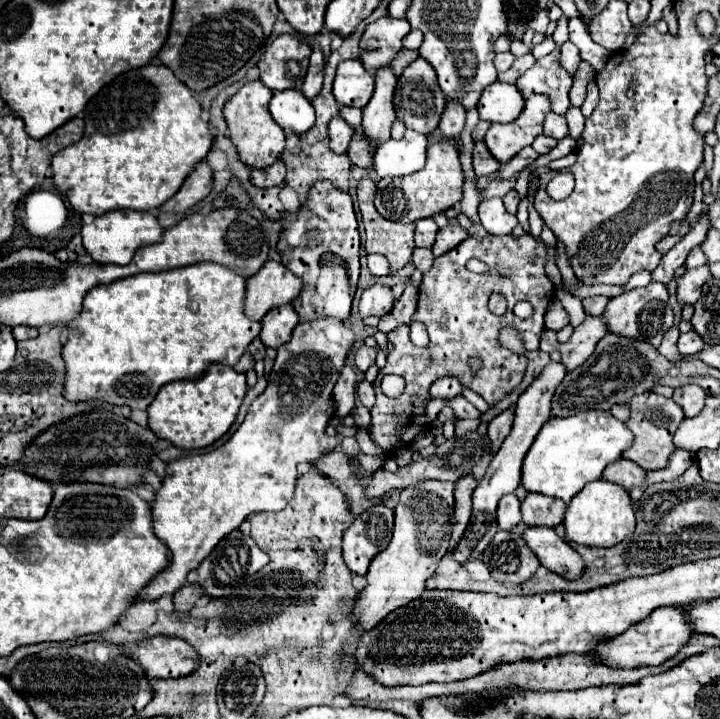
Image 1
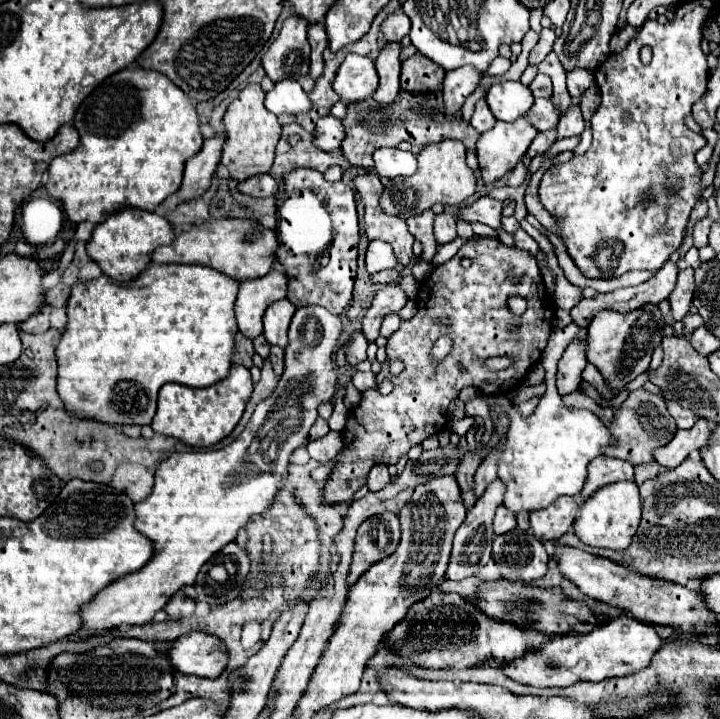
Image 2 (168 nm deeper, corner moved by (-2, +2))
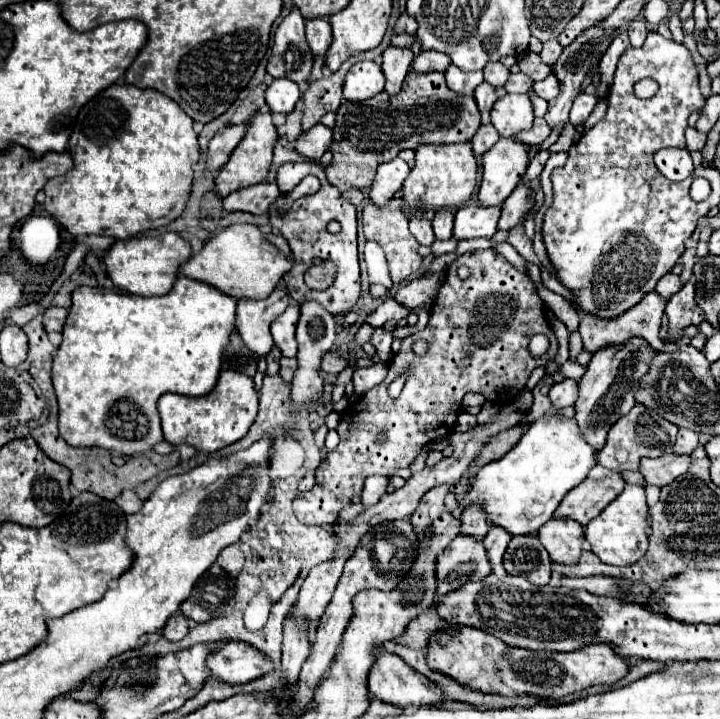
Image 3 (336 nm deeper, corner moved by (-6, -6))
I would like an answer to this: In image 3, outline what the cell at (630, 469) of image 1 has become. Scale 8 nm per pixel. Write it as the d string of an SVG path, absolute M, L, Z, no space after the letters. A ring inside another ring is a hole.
M594 465L588 477L574 487L554 511L554 517L572 517L580 525L588 525L590 519L602 513L602 509L612 503L624 489L620 473L614 473L602 465Z

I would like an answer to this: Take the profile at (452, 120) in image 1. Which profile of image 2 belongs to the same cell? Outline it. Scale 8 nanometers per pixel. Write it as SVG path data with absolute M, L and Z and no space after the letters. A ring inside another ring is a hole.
M470 65L448 71L444 77L444 105L446 105L446 113L450 115L458 115L466 97L478 87L482 75L478 75L478 71Z

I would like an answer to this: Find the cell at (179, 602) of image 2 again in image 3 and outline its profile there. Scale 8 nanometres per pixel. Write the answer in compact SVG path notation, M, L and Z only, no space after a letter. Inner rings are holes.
M178 613L176 617L170 617L162 629L162 635L168 641L178 641L188 633L188 619L182 617L182 613Z

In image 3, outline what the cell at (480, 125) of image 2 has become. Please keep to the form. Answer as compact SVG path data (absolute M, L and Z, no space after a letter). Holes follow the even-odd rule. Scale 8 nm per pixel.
M484 81L484 83L474 91L474 99L476 99L478 107L480 107L482 123L484 123L484 125L490 123L490 111L492 111L492 105L494 105L494 101L498 101L498 97L496 97L496 93L494 93L494 87L492 87L490 83Z

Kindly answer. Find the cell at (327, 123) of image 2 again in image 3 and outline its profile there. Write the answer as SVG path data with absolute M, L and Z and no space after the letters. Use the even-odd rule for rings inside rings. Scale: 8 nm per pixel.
M318 123L314 125L314 129L308 129L298 137L296 151L306 159L320 161L320 157L330 149L330 143L332 143L332 131L322 123Z

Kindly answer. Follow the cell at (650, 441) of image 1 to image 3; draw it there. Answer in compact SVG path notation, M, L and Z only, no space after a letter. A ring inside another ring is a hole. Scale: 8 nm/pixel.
M634 405L628 415L618 419L612 429L608 431L608 439L602 451L598 451L596 461L614 471L626 471L626 469L638 469L642 457L662 457L672 453L674 441L678 435L678 427L664 417L660 417L654 411L648 411L644 405Z

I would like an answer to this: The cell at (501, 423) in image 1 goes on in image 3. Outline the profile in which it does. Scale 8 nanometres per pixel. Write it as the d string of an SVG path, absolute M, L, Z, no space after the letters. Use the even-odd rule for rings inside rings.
M476 505L462 511L460 521L462 521L462 533L460 535L470 535L476 541L482 541L486 537L488 521L486 521L486 515L482 513L482 509L478 509Z

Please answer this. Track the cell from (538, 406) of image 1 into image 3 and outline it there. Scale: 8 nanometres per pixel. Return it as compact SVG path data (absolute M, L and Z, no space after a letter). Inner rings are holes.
M456 537L448 549L438 555L438 593L450 593L464 583L482 581L492 573L486 549L472 537Z

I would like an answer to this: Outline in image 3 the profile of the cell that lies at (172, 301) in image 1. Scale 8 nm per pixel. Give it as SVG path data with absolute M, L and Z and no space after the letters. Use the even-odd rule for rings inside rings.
M178 277L174 289L168 295L162 297L140 297L140 295L130 295L130 293L120 293L120 291L110 291L104 287L78 287L72 291L72 307L68 313L68 319L64 323L62 331L62 345L58 347L58 353L52 361L52 383L58 399L58 427L60 435L68 445L74 447L100 447L110 451L112 455L122 455L122 457L132 457L136 453L146 453L150 451L156 443L164 441L162 437L162 427L160 427L160 415L156 409L156 401L164 393L177 393L188 397L200 397L210 393L218 381L220 373L220 363L222 363L222 351L228 345L228 337L234 329L234 309L236 309L236 299L222 295L216 287L204 285L200 281L188 279L188 277Z

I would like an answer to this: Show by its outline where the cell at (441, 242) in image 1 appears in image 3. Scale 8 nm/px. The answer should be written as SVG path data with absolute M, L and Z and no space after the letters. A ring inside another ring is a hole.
M438 209L432 219L436 239L450 239L452 237L452 223L454 223L454 213L450 209Z

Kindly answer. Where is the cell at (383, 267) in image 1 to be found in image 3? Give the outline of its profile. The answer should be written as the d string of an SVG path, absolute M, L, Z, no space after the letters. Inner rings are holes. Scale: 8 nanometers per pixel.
M368 241L364 247L364 259L368 265L368 277L370 283L382 283L384 287L392 287L392 279L388 275L388 267L386 267L386 257L382 253L382 247Z

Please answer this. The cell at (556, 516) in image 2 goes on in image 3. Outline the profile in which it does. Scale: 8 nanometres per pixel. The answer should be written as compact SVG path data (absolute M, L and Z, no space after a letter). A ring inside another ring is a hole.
M550 519L540 527L538 539L554 563L576 565L582 553L584 527L572 519Z

